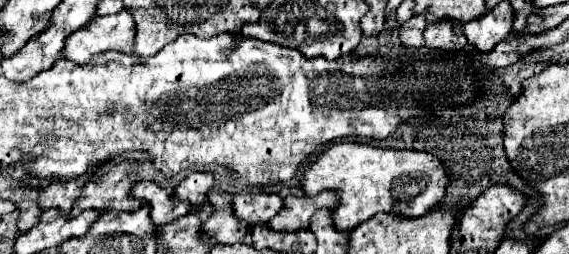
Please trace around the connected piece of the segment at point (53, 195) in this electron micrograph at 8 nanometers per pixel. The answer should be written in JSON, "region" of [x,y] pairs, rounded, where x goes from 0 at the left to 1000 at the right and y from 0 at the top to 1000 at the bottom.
{"region":[[[90,713],[83,736],[69,744],[69,783],[65,807],[72,815],[72,831],[83,823],[100,823],[107,839],[107,854],[121,846],[121,815],[128,807],[128,783],[121,783],[121,752],[114,736],[114,713]]]}

